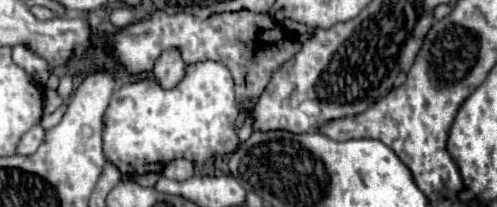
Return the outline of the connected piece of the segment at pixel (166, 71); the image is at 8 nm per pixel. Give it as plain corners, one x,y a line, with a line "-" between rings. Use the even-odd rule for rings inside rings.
167,48
157,58
155,68
153,68
155,78
159,80
163,88
173,88
183,78
183,72
185,72
185,62
181,58
179,48

